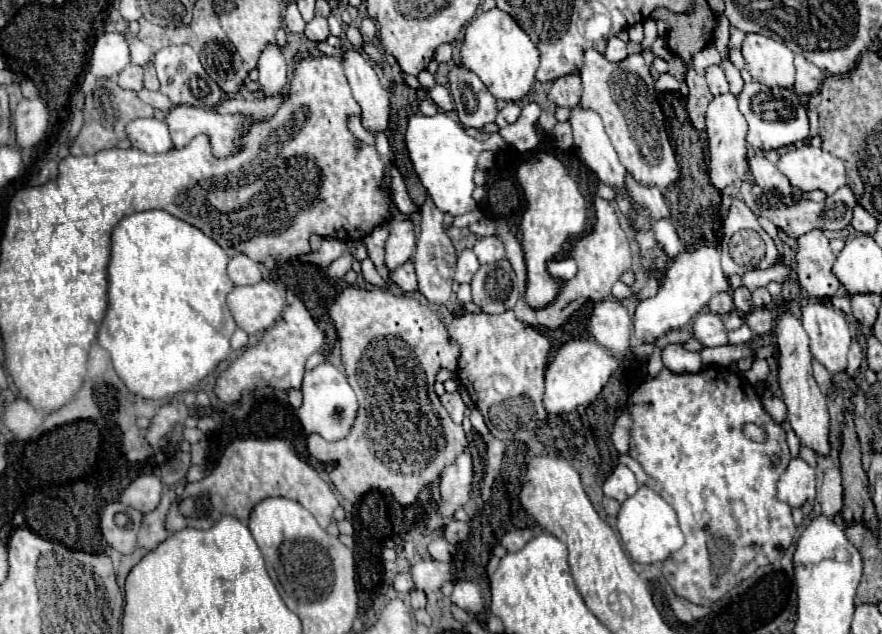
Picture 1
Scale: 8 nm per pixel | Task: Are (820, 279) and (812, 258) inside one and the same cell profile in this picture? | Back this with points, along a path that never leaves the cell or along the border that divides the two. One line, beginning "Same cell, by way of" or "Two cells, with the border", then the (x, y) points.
Same cell, by way of (825, 264)

